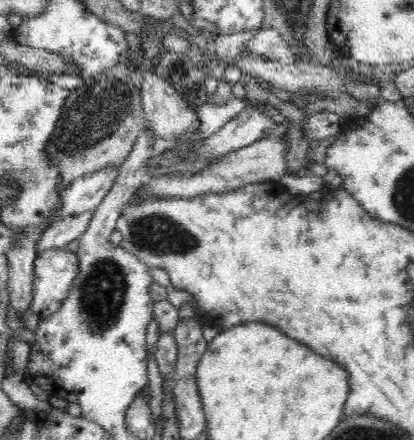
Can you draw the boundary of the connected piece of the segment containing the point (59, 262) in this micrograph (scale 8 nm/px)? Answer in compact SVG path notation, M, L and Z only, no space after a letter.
M64 248L38 255L34 265L31 309L40 320L49 319L62 308L79 272L77 255Z

